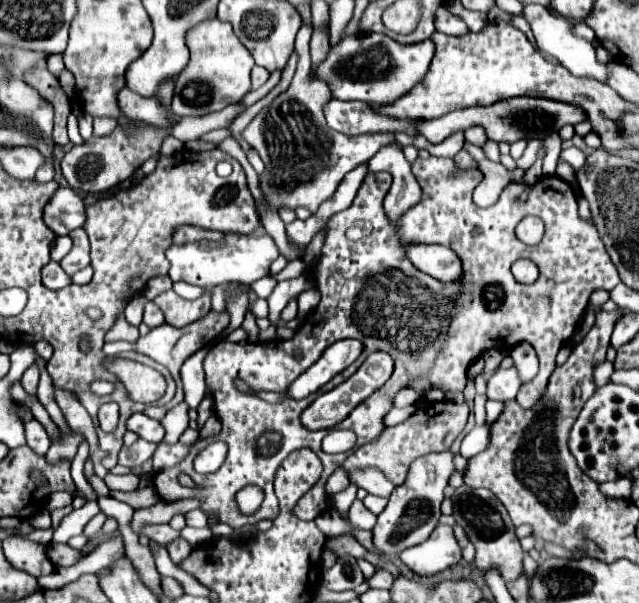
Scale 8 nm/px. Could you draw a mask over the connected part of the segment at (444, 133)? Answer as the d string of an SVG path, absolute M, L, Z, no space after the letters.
M520 96L520 98L510 98L504 102L496 102L488 108L468 108L468 110L456 110L452 114L444 114L442 118L434 118L434 120L426 120L420 124L420 134L426 136L430 142L442 142L448 136L460 132L460 130L468 130L472 126L482 126L486 130L486 136L490 140L496 142L516 142L520 138L544 138L546 134L550 134L552 130L560 130L564 124L578 124L586 120L586 112L584 108L576 106L576 104L566 104L566 102L552 102L548 98L532 98L532 96Z

